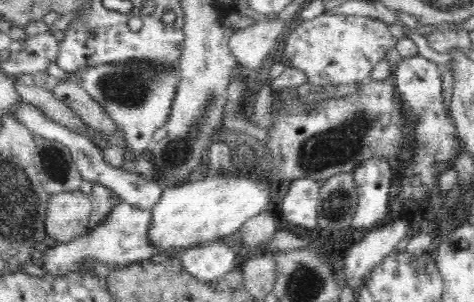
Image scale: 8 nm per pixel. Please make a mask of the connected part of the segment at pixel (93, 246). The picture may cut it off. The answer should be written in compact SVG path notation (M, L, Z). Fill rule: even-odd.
M121 200L108 213L108 216L100 224L97 224L89 233L85 233L83 236L79 236L73 241L67 243L54 242L44 245L44 254L42 255L39 265L41 265L46 273L48 273L45 277L55 278L65 277L65 275L69 275L69 273L87 271L86 269L83 269L81 264L79 264L81 261L85 263L85 261L91 261L91 259L93 259L93 261L99 263L99 265L118 265L119 268L123 268L125 265L128 266L131 263L143 263L144 261L149 261L149 259L155 254L163 253L165 255L173 255L174 257L177 257L177 253L181 254L181 251L185 251L185 249L179 249L178 251L171 251L171 253L168 253L168 251L156 249L156 245L151 245L148 236L151 218L151 211L136 208L135 206Z

